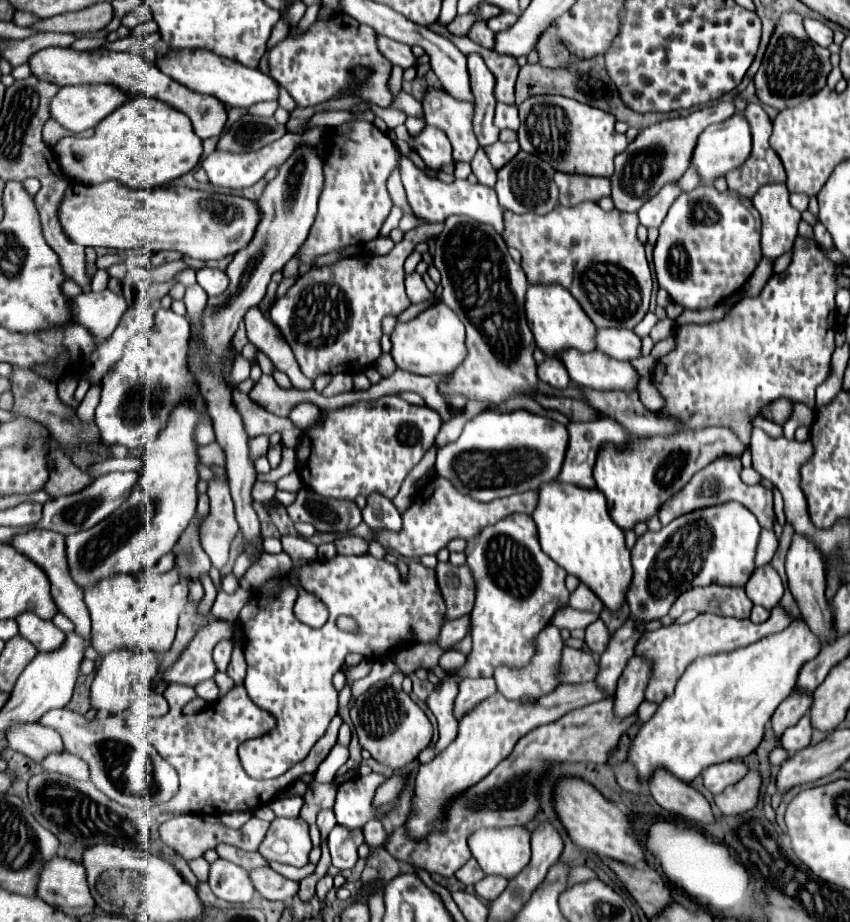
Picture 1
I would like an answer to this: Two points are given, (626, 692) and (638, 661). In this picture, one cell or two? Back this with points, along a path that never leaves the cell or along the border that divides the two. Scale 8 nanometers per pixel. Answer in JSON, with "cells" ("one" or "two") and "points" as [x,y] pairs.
{"cells":"one","points":[[632,676]]}

